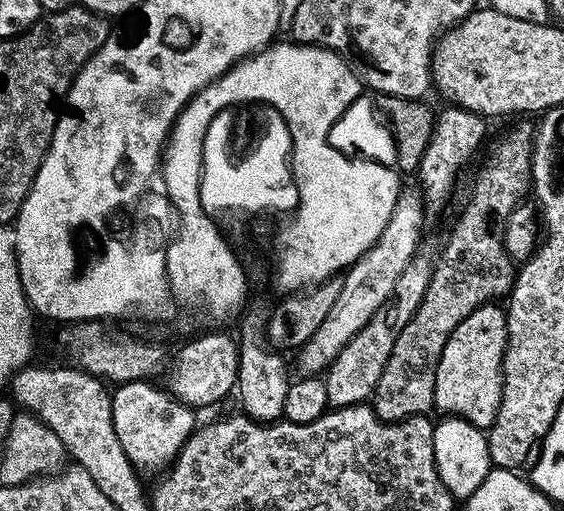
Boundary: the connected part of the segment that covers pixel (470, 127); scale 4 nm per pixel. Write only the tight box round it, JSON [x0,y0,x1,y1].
[416,104,487,215]

